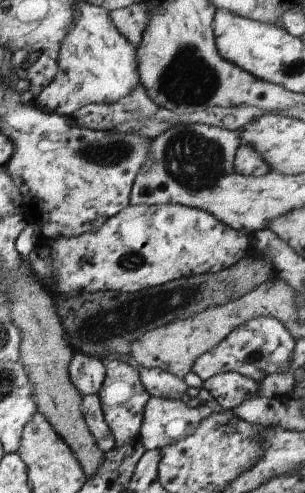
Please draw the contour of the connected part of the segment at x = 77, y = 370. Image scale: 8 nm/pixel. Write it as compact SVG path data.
M76 351L68 367L70 380L84 397L89 394L98 394L106 377L106 367L101 358Z

